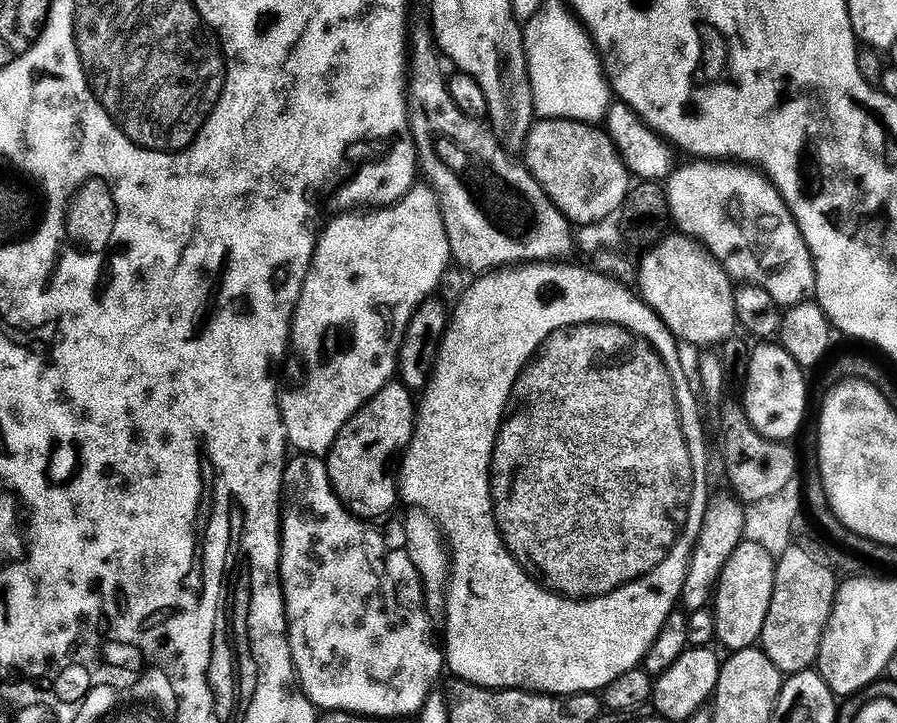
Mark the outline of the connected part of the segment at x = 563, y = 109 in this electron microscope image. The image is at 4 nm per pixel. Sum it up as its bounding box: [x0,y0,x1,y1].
[524,6,614,125]

